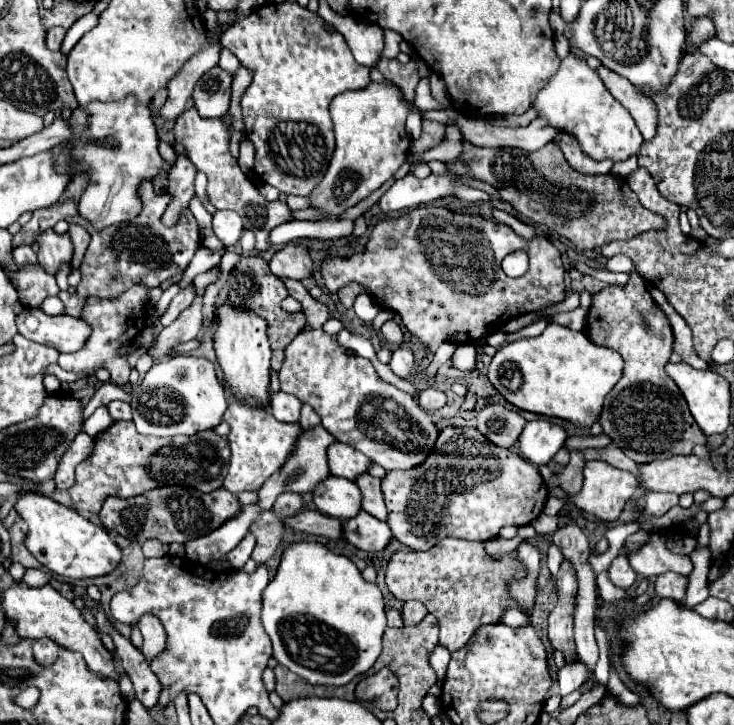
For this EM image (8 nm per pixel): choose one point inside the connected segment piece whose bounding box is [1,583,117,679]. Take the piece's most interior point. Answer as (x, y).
(35, 613)

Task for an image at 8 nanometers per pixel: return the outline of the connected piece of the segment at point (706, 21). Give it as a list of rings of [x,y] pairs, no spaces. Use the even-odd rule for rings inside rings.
[[[701,17],[701,19],[695,19],[695,23],[689,27],[689,35],[687,35],[687,43],[693,45],[693,49],[699,47],[701,41],[709,39],[709,37],[715,37],[715,29],[713,29],[713,23],[709,17]]]

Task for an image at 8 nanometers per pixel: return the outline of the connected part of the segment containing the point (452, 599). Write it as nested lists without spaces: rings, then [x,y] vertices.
[[[443,539],[429,551],[393,553],[385,569],[385,583],[399,601],[417,599],[437,617],[441,627],[439,643],[453,653],[461,649],[481,625],[499,623],[505,607],[517,607],[507,593],[507,579],[521,573],[523,569],[511,553],[495,559],[483,551],[483,543]]]

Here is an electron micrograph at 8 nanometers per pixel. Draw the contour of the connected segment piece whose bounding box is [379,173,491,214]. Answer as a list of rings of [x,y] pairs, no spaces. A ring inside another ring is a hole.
[[[407,173],[403,179],[397,179],[385,191],[385,195],[379,199],[379,207],[387,214],[399,211],[399,209],[413,209],[413,207],[419,207],[433,199],[445,197],[445,195],[457,195],[471,203],[491,200],[491,196],[485,191],[471,189],[465,185],[455,185],[445,175],[431,173],[425,179],[417,179],[417,177],[413,177],[413,173]]]

